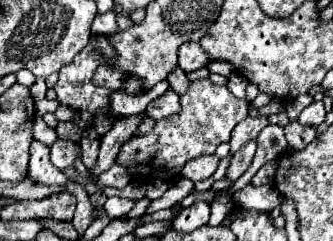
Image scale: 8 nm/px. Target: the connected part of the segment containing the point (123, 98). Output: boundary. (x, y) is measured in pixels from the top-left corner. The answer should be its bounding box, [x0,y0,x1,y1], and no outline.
[109,79,169,117]

